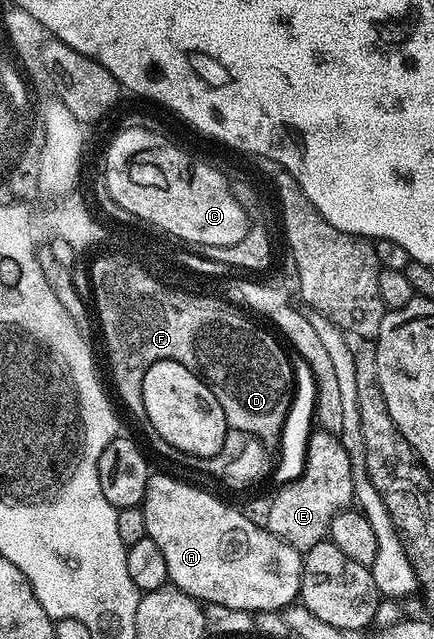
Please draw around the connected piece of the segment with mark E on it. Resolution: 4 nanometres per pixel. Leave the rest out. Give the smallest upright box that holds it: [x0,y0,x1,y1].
[267,430,353,550]

